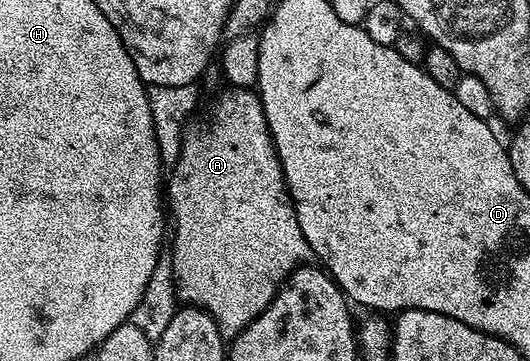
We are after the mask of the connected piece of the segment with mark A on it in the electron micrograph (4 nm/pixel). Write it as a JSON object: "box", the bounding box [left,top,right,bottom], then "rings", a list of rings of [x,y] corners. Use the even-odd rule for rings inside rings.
{"box":[167,87,314,341],"rings":[[[229,87],[226,95],[213,107],[213,112],[209,115],[206,123],[201,123],[198,127],[190,126],[184,133],[182,141],[181,156],[171,167],[173,176],[167,179],[167,211],[171,216],[171,252],[173,255],[173,275],[178,300],[182,304],[190,307],[198,307],[207,312],[217,326],[221,329],[221,334],[226,340],[232,341],[271,301],[277,296],[277,291],[284,283],[286,277],[296,268],[304,267],[314,258],[311,245],[307,245],[307,237],[303,237],[303,229],[299,229],[297,211],[293,207],[293,201],[289,197],[289,188],[285,186],[285,174],[281,168],[281,162],[277,156],[277,150],[273,144],[273,138],[267,125],[267,117],[263,113],[261,96],[256,90],[248,87]]]}

